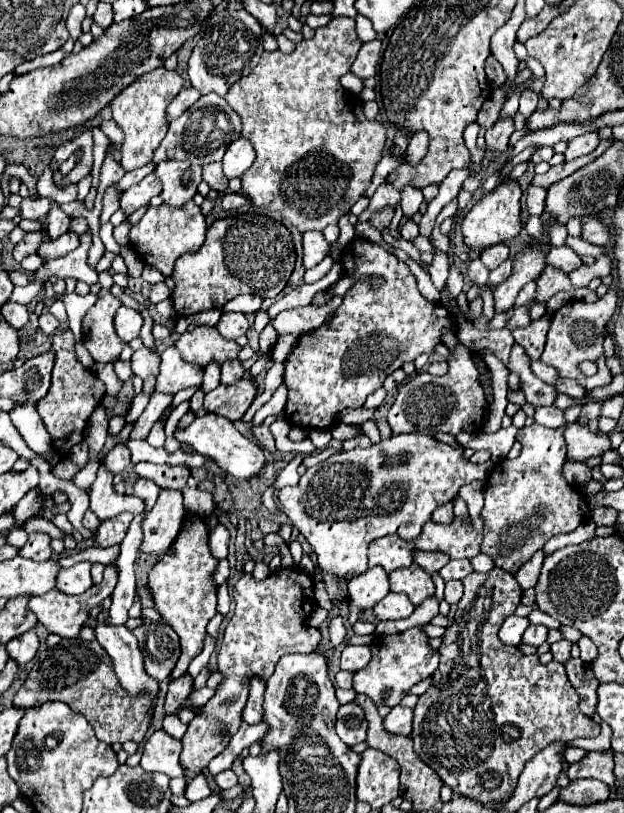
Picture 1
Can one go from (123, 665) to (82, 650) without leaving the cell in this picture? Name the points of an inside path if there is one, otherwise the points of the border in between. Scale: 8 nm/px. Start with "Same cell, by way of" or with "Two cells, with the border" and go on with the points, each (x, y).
Two cells, with the border (96, 640), (111, 657), (113, 676), (117, 677), (121, 688), (124, 688), (125, 692), (134, 699), (146, 695), (150, 699), (152, 706)

